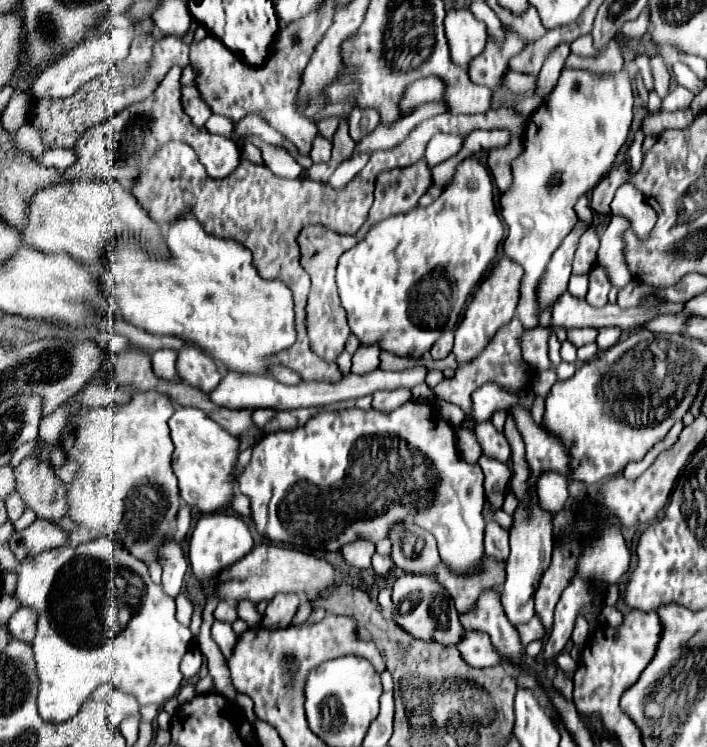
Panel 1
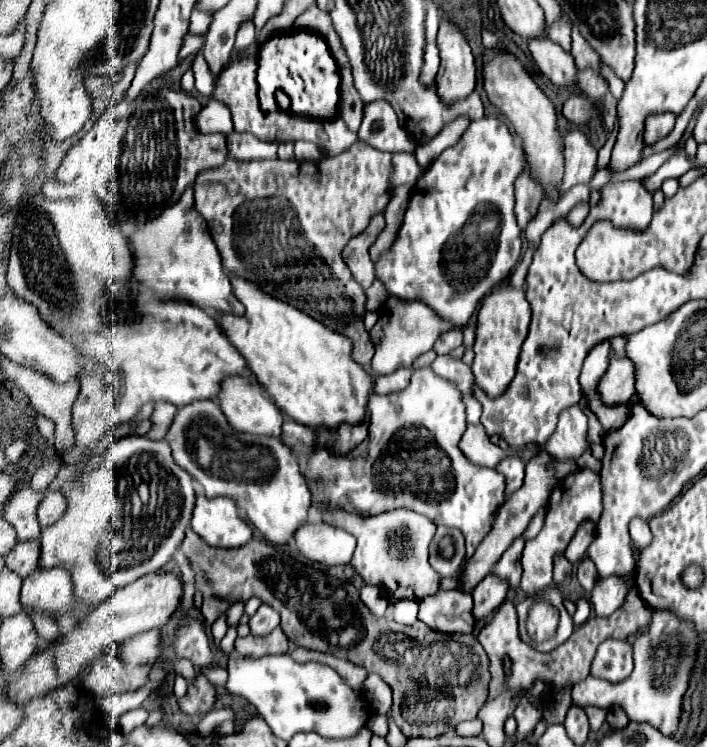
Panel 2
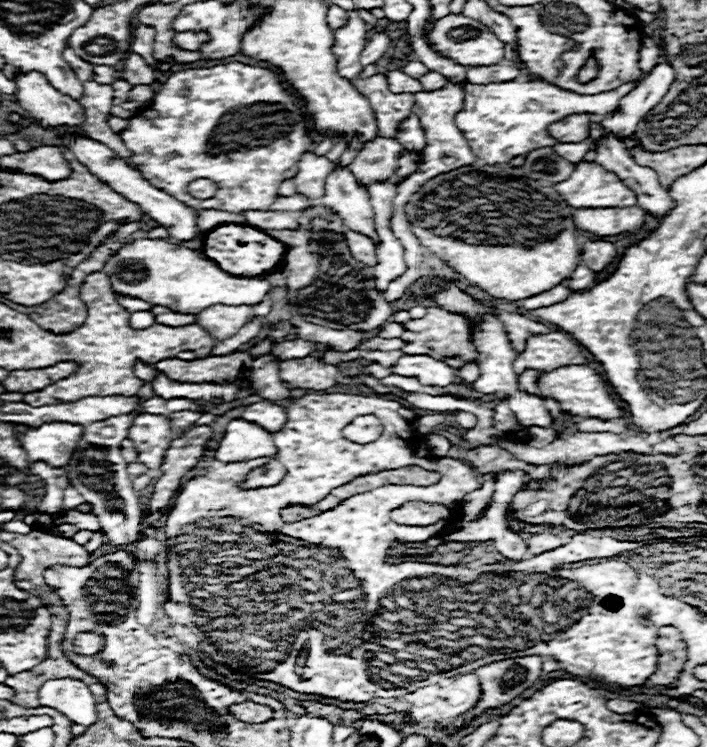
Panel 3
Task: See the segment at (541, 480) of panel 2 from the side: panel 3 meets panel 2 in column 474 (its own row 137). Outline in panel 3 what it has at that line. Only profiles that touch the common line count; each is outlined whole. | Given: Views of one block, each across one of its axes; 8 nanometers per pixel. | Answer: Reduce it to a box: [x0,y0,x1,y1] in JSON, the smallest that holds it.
[548,114,590,142]

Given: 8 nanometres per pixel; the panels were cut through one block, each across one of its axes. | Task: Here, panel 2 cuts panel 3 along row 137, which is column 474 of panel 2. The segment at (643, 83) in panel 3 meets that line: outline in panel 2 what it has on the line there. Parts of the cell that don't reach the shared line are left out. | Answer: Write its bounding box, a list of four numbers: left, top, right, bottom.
[418,590,476,634]

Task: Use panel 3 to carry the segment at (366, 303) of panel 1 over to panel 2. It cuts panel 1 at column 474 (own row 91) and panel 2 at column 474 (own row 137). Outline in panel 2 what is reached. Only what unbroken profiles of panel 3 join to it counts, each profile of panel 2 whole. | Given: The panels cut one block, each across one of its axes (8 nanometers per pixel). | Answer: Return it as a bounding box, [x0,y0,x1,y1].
[376,117,524,328]

